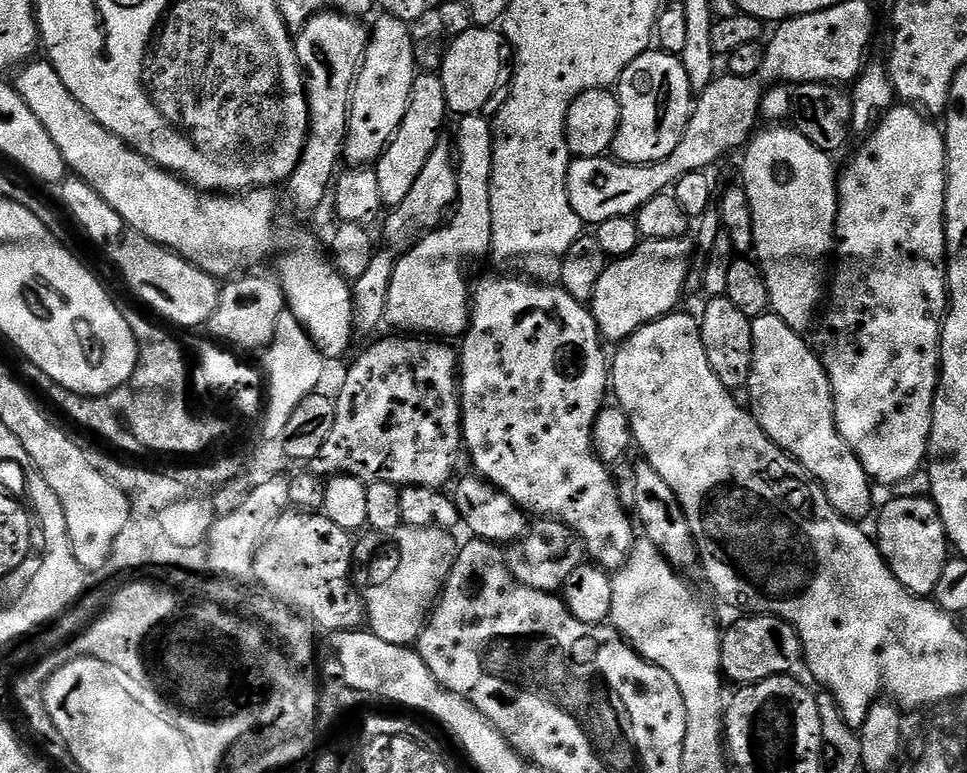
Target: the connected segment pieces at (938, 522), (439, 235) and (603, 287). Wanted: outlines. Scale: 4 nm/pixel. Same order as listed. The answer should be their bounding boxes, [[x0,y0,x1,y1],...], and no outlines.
[[876,496,950,598],[385,113,494,340],[590,239,694,342]]

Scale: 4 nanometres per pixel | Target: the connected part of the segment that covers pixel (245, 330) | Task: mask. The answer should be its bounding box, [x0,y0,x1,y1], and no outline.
[206,274,286,353]

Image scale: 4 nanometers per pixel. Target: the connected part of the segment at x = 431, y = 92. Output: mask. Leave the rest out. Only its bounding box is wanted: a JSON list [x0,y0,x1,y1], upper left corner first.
[374,71,450,209]

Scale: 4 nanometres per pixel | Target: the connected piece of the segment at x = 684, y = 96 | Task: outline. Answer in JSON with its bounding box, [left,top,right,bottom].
[610,50,694,164]

